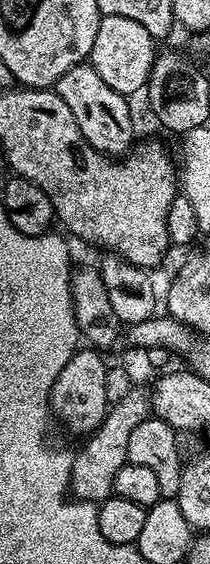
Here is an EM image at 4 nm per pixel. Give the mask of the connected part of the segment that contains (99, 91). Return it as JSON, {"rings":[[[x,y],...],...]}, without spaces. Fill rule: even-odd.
{"rings":[[[76,64],[71,70],[67,70],[67,74],[57,80],[55,90],[59,98],[67,102],[71,114],[75,114],[75,122],[79,130],[83,130],[83,138],[87,138],[87,142],[95,146],[95,150],[114,158],[124,157],[130,151],[129,143],[133,140],[133,112],[129,109],[130,101],[111,90],[111,86],[107,86],[107,82],[103,82],[103,78],[95,74],[92,64]]]}

